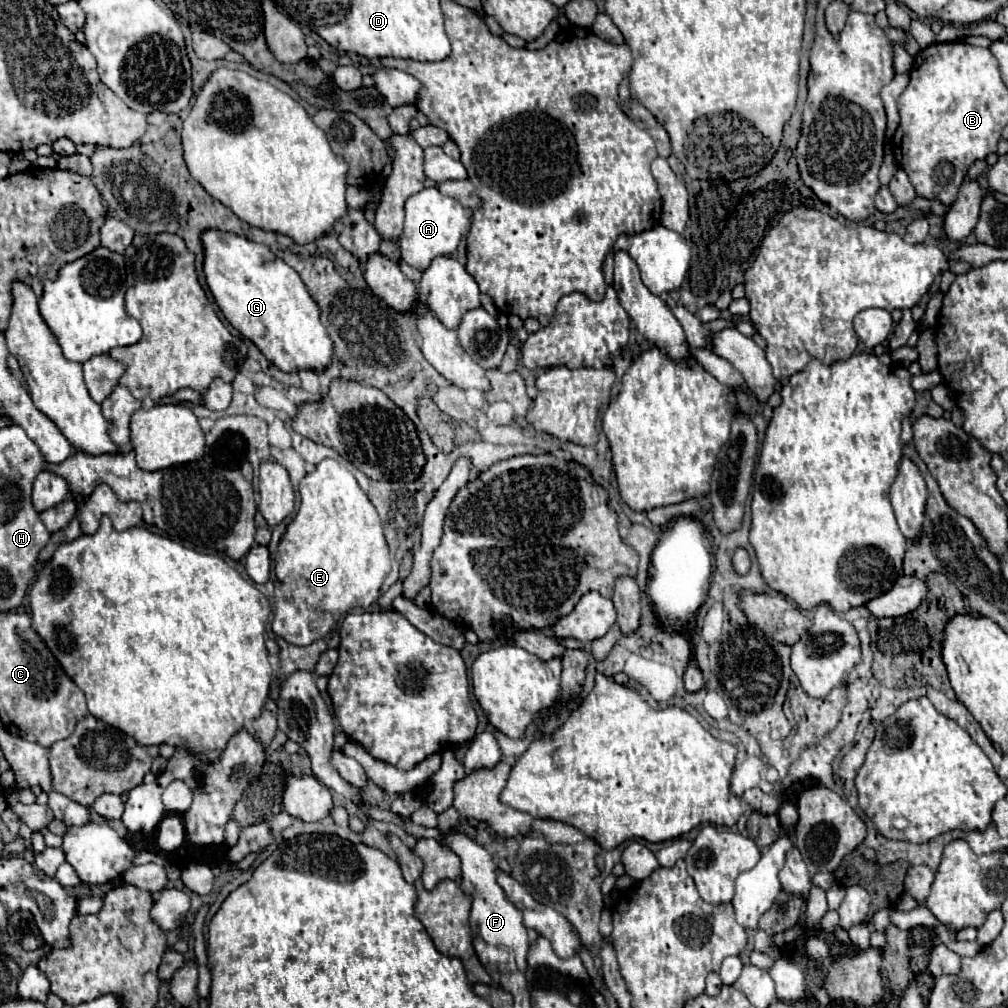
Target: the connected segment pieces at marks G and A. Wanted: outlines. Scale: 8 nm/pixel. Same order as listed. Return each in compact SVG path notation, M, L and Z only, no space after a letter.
M204 230L200 234L204 246L204 274L206 284L222 310L224 318L248 340L252 340L260 352L280 370L296 372L302 368L322 370L330 364L332 358L332 340L326 334L326 328L320 322L320 310L316 302L310 298L300 276L278 256L274 256L266 246L246 240L244 236L236 236L232 232L222 230Z
M424 188L422 192L414 194L406 202L406 222L404 232L400 236L400 250L402 260L420 272L430 266L430 262L438 256L450 256L456 252L464 228L470 226L470 218L460 202L450 196L442 196L436 188Z

